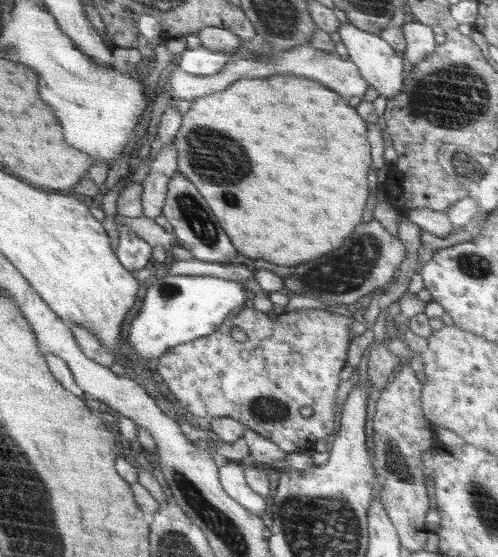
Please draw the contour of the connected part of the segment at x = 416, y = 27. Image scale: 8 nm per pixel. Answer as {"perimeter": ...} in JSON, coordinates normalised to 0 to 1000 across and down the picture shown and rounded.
{"perimeter":[[[843,38],[813,41],[805,52],[817,75],[807,93],[813,97],[815,111],[827,117],[847,111],[880,81],[867,48]]]}

